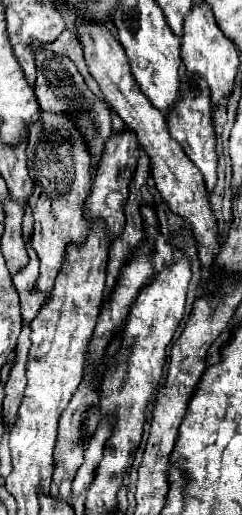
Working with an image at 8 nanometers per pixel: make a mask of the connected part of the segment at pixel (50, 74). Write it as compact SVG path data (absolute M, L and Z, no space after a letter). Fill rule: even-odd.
M30 44L30 50L34 52L34 58L36 58L36 86L34 86L34 90L36 90L40 108L46 112L52 112L52 114L68 114L84 138L84 144L92 158L92 164L98 166L102 160L102 154L104 154L104 146L106 146L108 138L112 136L112 130L110 130L112 116L110 116L108 104L102 98L98 98L96 94L92 94L92 90L86 86L82 74L78 72L78 68L74 66L74 62L68 56L56 54L46 48L34 50L32 44Z

